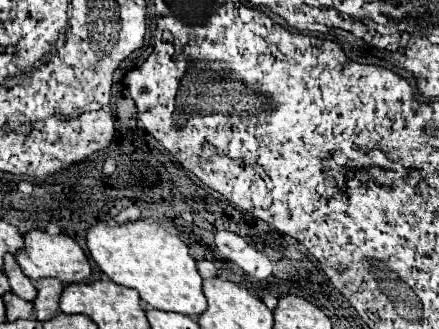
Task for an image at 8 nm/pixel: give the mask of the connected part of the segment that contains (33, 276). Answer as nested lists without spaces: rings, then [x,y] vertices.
[[[32,230],[24,236],[24,252],[16,254],[16,260],[22,268],[22,272],[30,278],[30,280],[40,280],[40,278],[56,278],[62,284],[78,284],[84,282],[92,276],[92,268],[90,262],[84,254],[84,250],[78,246],[76,240],[72,240],[66,234],[58,234],[52,236],[48,232],[42,230]]]

